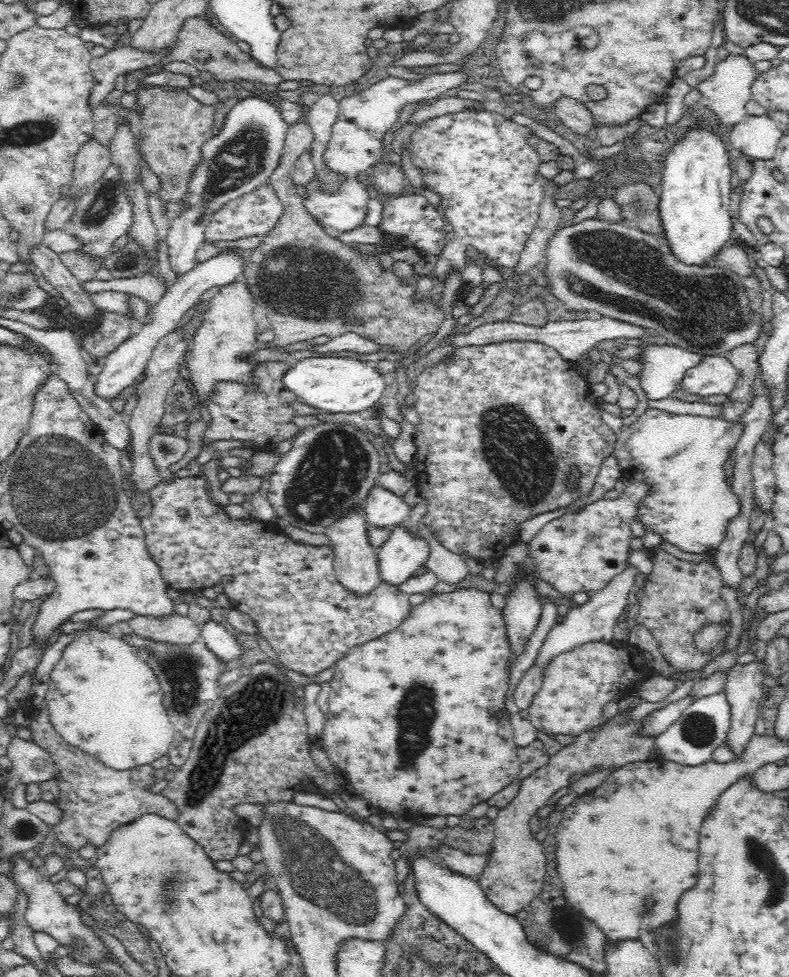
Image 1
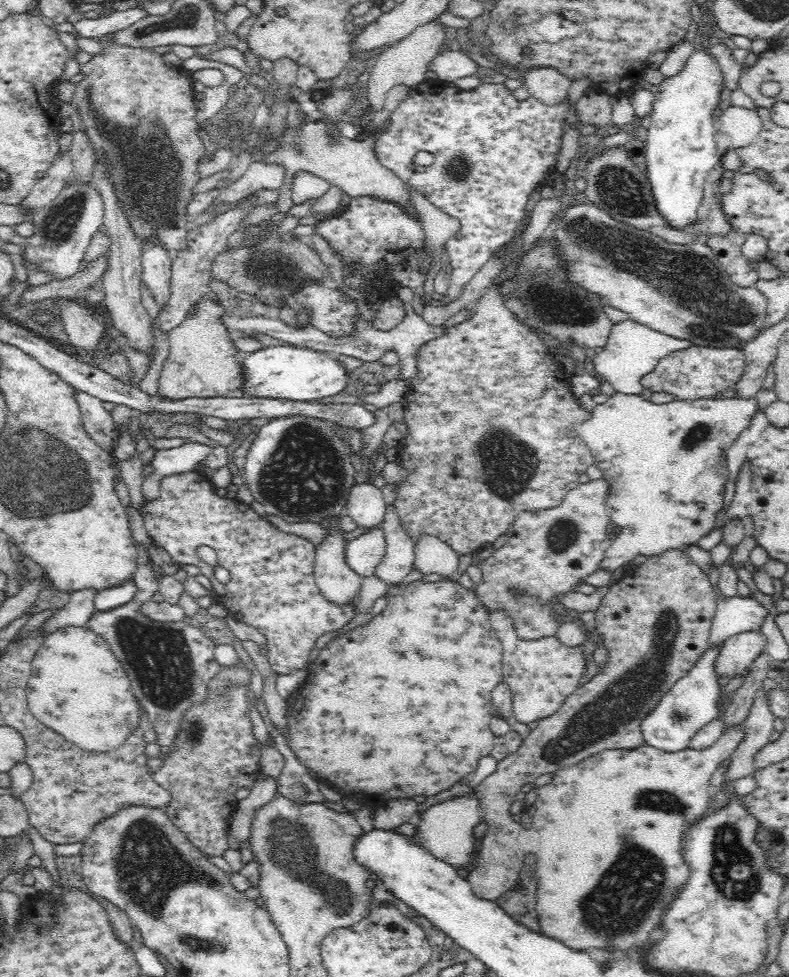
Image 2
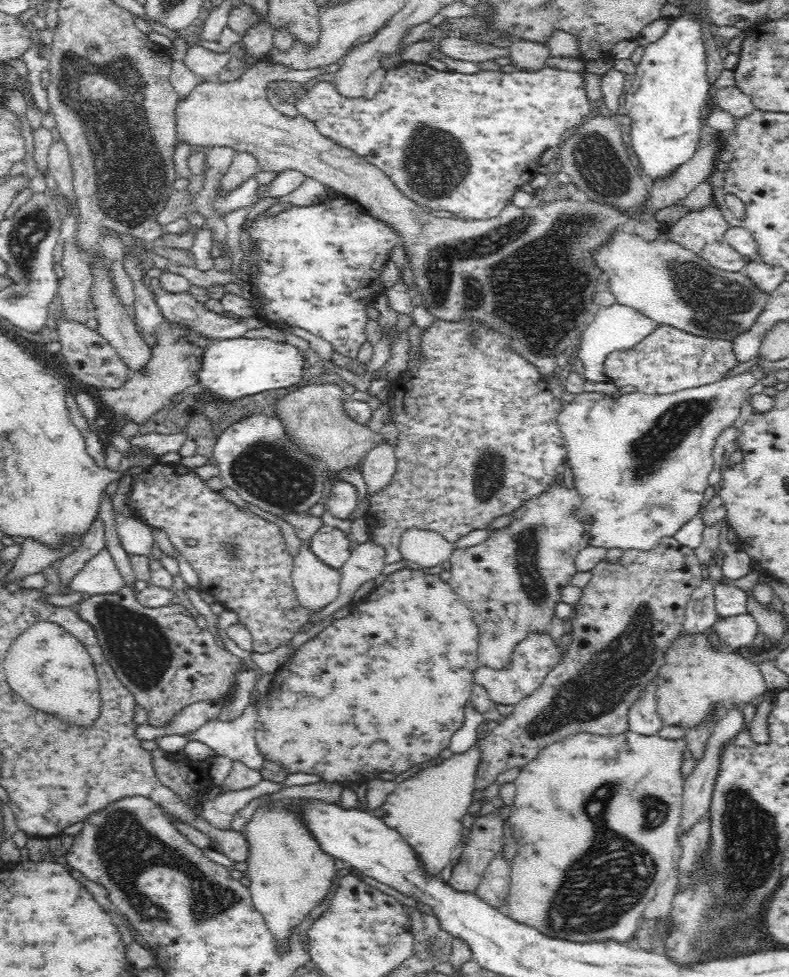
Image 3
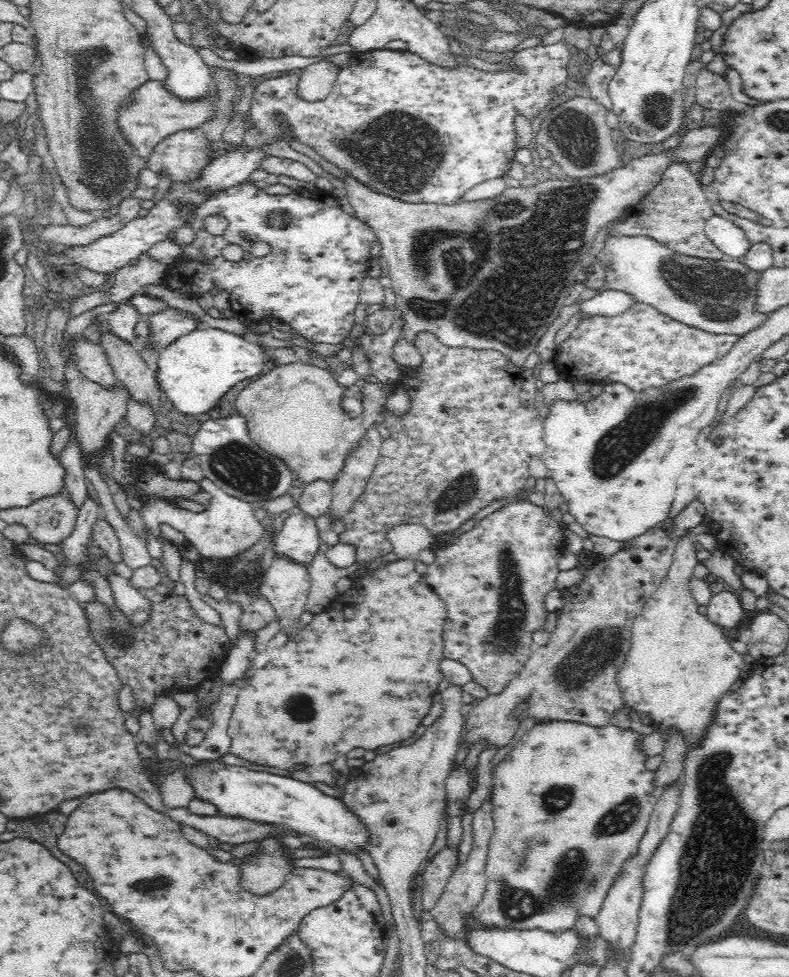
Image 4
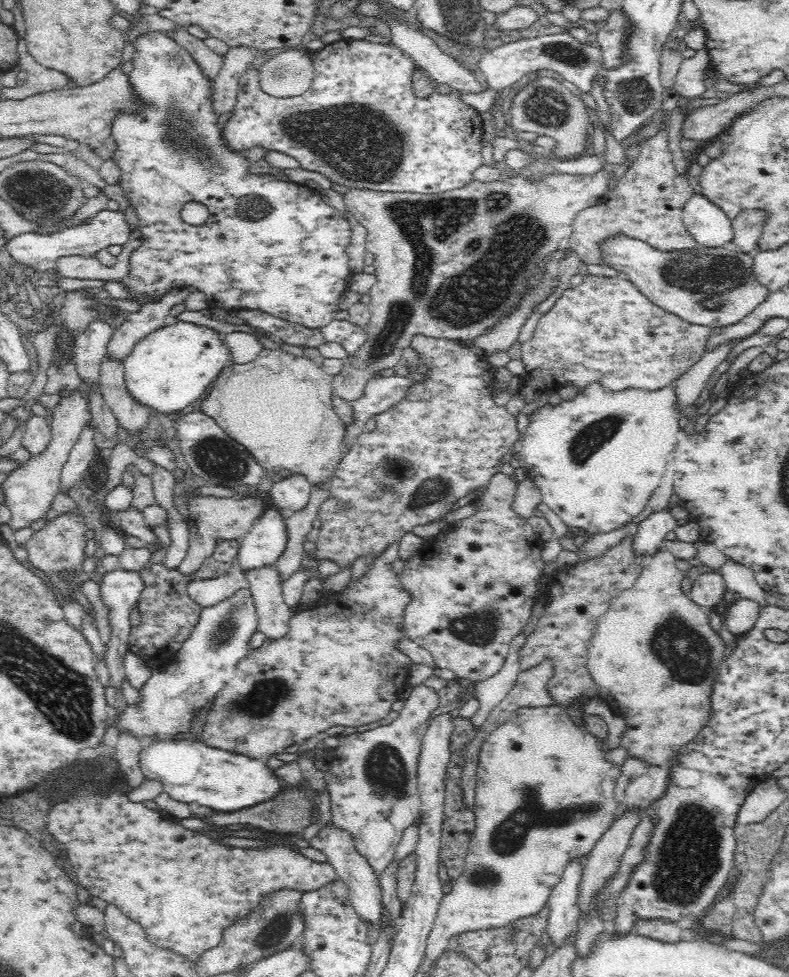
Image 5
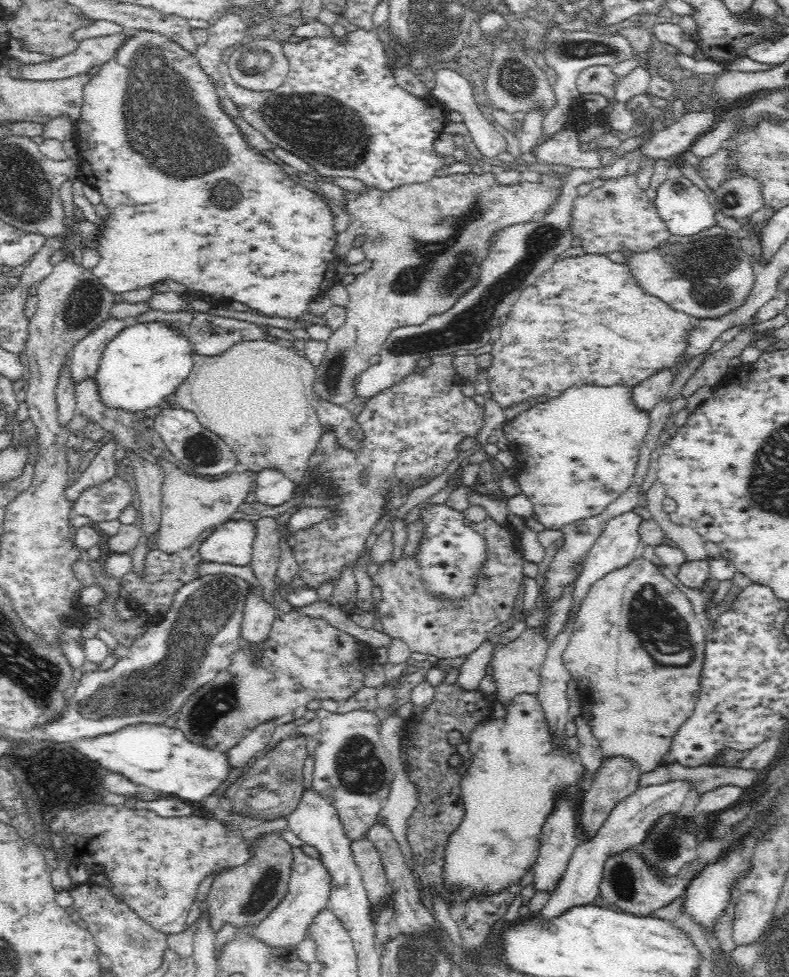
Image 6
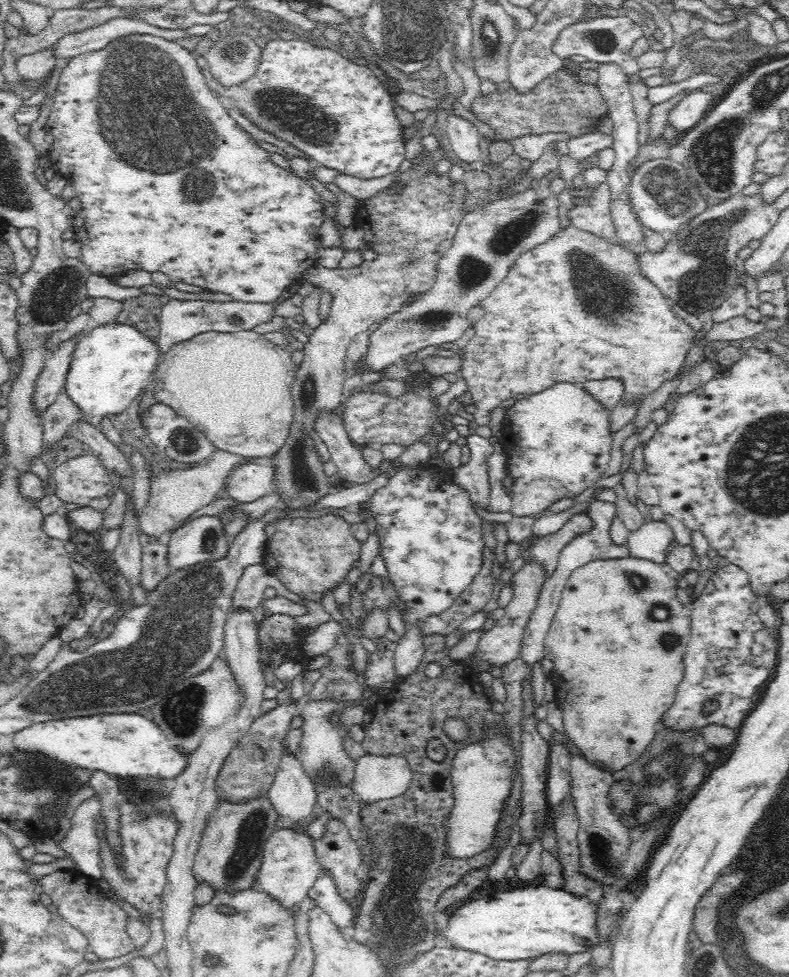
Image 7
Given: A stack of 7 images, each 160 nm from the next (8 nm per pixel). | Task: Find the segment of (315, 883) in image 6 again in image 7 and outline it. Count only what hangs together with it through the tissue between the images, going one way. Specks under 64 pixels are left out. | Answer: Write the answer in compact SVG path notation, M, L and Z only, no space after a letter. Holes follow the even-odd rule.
M289 822L288 826L280 828L276 826L270 836L262 838L260 851L260 868L258 868L257 883L264 891L268 891L272 897L276 897L288 911L295 907L295 904L308 895L308 889L322 874L318 861L315 857L313 839L304 832L304 826L300 823Z

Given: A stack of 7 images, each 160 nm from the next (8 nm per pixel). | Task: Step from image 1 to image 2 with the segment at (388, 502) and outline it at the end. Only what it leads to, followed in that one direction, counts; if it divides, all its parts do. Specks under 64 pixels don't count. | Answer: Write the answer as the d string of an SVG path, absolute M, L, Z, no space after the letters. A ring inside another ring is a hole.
M356 482L348 489L347 494L344 509L350 520L367 530L380 526L390 504L385 502L378 487L368 482Z

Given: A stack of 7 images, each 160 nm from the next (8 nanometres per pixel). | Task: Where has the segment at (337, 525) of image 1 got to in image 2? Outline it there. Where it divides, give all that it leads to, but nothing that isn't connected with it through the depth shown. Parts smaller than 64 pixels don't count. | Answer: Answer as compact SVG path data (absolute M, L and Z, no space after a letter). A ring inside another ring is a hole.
M336 527L322 544L315 546L312 579L325 600L332 604L350 605L360 592L362 577L344 562L343 544L346 538Z

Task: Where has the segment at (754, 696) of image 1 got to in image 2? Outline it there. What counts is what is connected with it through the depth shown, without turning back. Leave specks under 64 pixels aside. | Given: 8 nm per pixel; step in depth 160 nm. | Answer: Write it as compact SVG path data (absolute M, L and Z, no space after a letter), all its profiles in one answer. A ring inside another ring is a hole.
M760 629L740 631L728 635L719 647L715 660L718 676L731 679L746 676L754 660L764 653L766 637Z

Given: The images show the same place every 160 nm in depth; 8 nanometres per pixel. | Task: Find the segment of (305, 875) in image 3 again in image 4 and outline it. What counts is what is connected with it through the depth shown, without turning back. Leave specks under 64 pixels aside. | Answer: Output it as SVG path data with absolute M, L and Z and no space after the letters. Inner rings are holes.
M266 837L258 844L257 854L246 858L240 865L240 870L244 887L254 893L265 893L283 881L285 874L291 871L292 863L284 853L286 846L276 837Z

